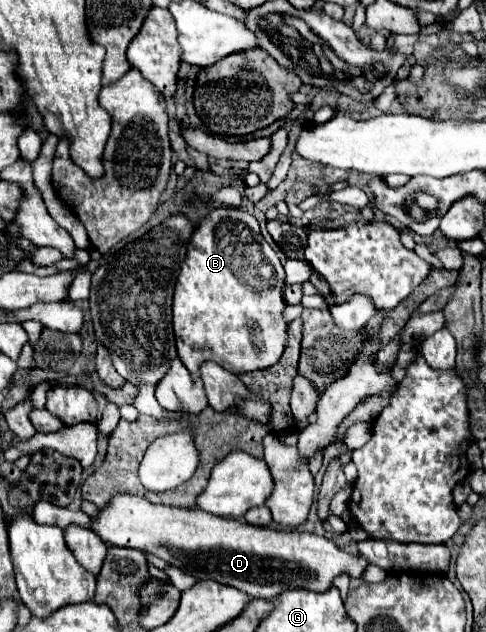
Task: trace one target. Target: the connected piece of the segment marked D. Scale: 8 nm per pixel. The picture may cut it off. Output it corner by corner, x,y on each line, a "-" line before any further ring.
132,494
110,498
110,502
92,516
90,530
108,546
134,548
158,556
166,564
192,574
196,580
216,580
234,586
252,598
266,600
278,598
286,588
326,592
336,576
348,574
350,578
362,578
368,568
364,556
352,556
318,534
248,526
246,522
220,518
198,508
152,504
146,498

